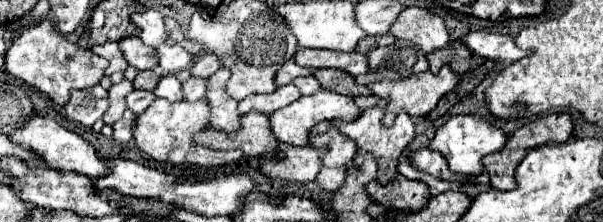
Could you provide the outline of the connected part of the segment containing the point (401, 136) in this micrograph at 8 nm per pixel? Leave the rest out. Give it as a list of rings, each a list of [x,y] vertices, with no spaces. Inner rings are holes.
[[[372,107],[372,109],[362,111],[362,115],[358,119],[350,121],[350,123],[334,121],[334,127],[342,135],[346,135],[348,139],[352,139],[360,151],[366,151],[366,153],[370,153],[376,159],[376,163],[378,163],[378,183],[386,183],[386,181],[390,181],[390,177],[396,175],[398,157],[402,155],[402,151],[406,149],[406,145],[414,139],[414,123],[412,123],[412,119],[406,113],[398,113],[398,117],[392,123],[392,127],[384,127],[380,123],[382,117],[384,117],[384,109]]]

